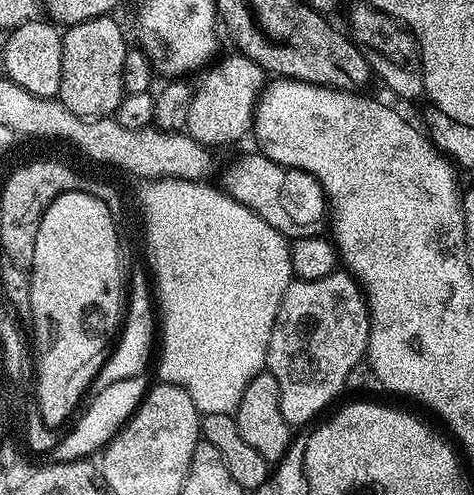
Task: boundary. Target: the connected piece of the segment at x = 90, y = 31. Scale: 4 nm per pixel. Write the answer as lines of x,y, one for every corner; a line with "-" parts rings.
114,16
90,18
67,25
61,32
62,71
57,101
81,118
111,117
124,97
122,69
128,43
122,35
121,24

